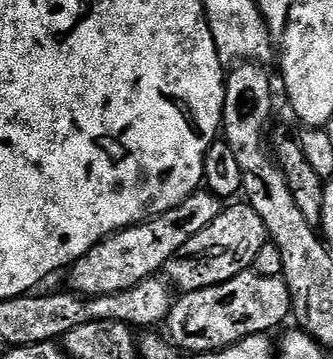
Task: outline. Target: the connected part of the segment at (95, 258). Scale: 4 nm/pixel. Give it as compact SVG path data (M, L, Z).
M199 191L159 217L113 233L69 266L69 288L82 297L103 297L147 281L149 277L165 270L166 264L178 256L180 247L184 247L192 235L200 235L200 231L204 231L212 219L221 215L223 208L223 198L209 191Z

